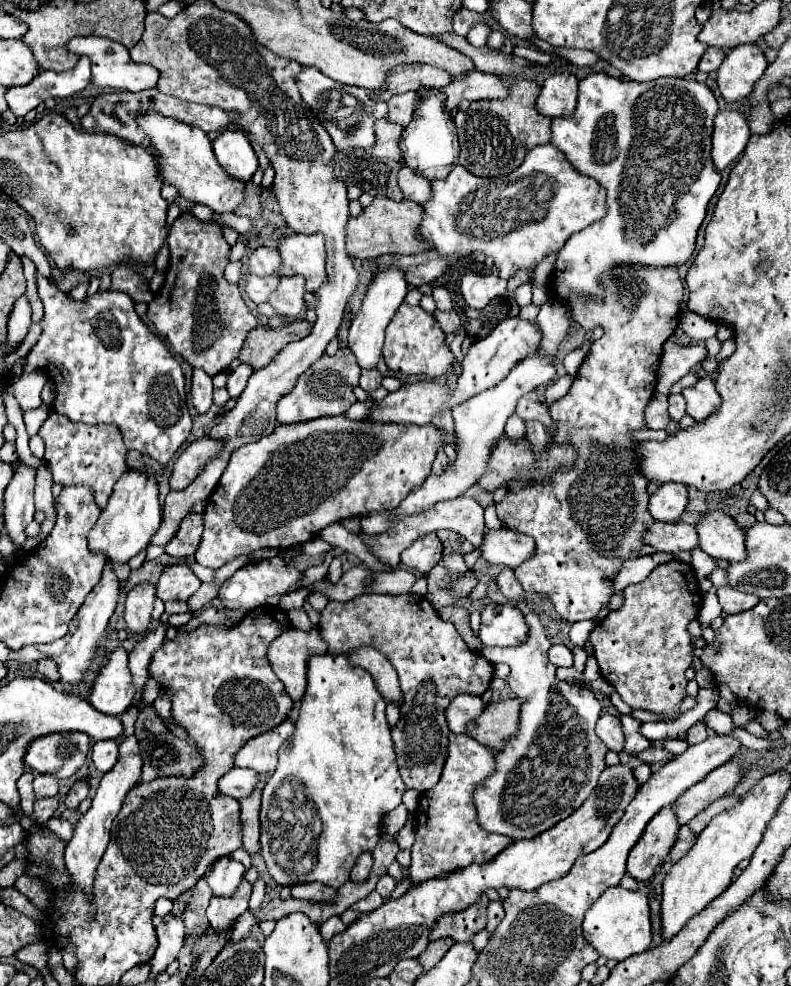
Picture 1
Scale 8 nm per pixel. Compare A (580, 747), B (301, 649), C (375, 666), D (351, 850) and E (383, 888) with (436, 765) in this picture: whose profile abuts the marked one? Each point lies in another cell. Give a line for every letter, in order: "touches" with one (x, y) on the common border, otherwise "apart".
A: touches (485, 658)
B: touches (323, 639)
C: touches (389, 662)
D: touches (396, 759)
E: apart

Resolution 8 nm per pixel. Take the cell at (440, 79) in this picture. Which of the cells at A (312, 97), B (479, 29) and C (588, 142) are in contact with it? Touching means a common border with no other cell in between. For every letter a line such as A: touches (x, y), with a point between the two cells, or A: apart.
A: touches (371, 97)
B: apart
C: apart

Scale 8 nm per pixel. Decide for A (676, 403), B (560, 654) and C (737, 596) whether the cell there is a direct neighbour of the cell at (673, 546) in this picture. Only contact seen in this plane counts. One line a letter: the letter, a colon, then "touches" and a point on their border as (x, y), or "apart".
A: apart
B: apart
C: apart

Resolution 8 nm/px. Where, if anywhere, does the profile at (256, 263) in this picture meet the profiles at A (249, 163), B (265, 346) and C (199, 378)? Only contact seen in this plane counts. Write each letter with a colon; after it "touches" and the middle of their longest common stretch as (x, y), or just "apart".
A: apart
B: apart
C: apart

